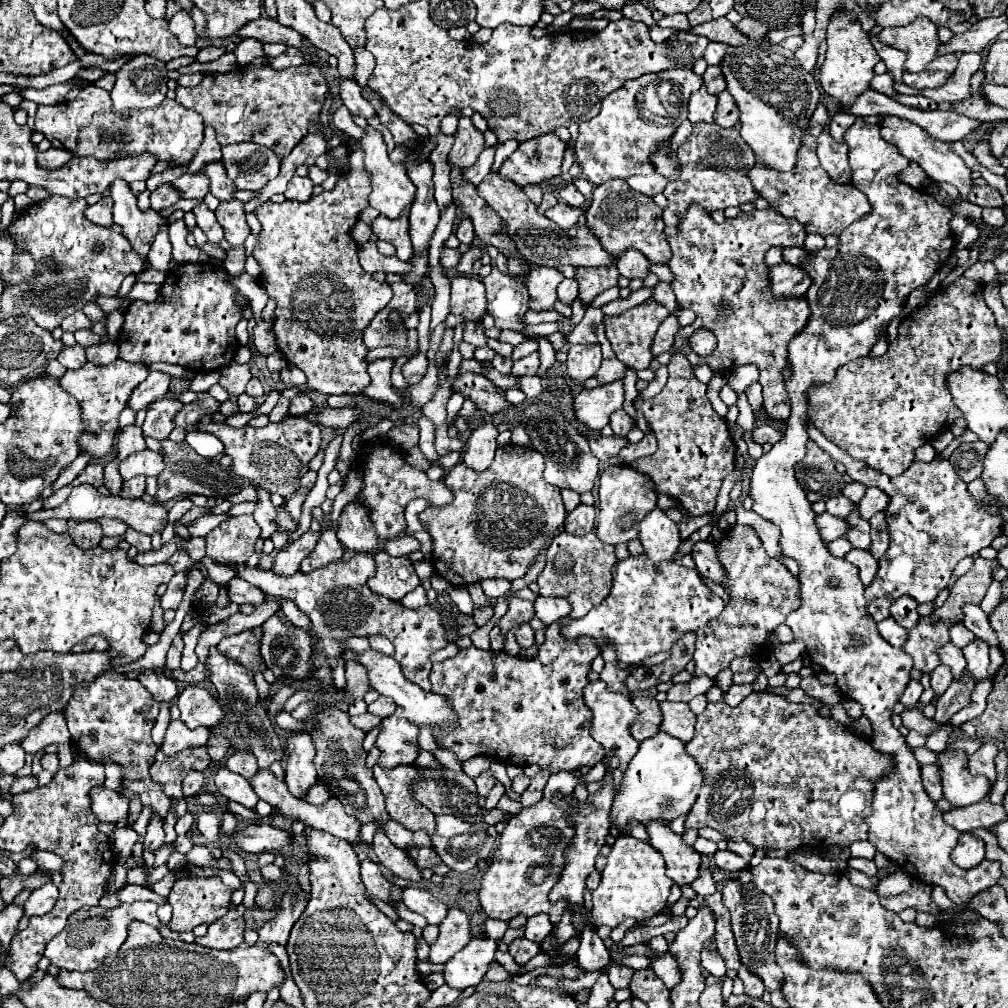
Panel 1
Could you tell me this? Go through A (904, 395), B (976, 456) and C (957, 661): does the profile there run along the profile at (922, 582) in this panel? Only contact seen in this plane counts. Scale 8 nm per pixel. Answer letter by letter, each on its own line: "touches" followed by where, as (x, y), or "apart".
A: touches (854, 457)
B: touches (956, 471)
C: apart

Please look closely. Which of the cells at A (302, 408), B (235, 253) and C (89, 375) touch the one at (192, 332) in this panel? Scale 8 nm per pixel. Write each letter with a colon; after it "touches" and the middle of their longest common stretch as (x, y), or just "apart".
A: apart
B: touches (224, 268)
C: touches (131, 362)

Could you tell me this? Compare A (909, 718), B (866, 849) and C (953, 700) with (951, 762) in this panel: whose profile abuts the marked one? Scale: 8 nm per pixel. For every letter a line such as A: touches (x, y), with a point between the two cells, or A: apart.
A: apart
B: apart
C: apart

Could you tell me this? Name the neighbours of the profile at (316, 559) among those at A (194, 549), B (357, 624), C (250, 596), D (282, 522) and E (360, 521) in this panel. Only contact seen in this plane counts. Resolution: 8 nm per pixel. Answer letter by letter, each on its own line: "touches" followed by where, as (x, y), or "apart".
A: apart
B: touches (320, 567)
C: apart
D: apart
E: touches (339, 540)

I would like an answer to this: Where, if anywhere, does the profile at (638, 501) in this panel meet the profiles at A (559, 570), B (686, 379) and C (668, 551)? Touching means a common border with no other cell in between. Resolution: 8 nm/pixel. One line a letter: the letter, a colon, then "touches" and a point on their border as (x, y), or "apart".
A: touches (600, 539)
B: touches (645, 474)
C: touches (642, 519)

